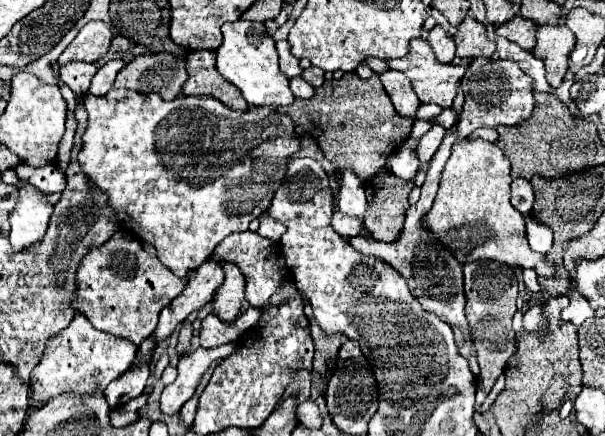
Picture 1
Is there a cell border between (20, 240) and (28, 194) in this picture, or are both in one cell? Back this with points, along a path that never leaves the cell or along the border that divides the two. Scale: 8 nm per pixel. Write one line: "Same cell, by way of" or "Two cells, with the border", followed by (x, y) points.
Same cell, by way of (28, 217)

